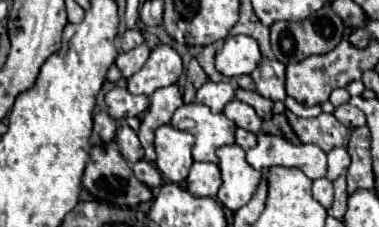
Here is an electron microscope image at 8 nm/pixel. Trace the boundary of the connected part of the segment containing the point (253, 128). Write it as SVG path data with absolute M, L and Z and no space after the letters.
M232 100L230 104L226 104L224 114L226 114L238 128L244 128L244 130L254 132L254 134L260 132L262 120L258 118L258 114L254 112L252 106L248 106L248 104L240 102L240 100Z

